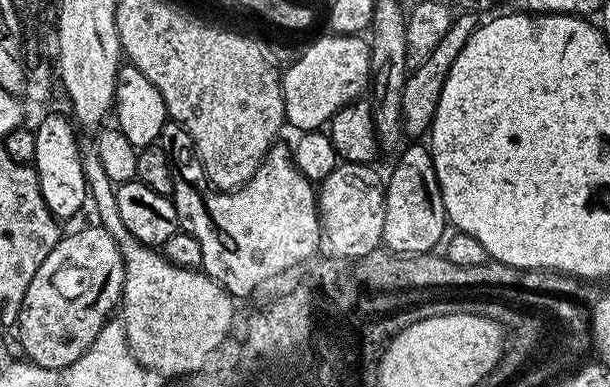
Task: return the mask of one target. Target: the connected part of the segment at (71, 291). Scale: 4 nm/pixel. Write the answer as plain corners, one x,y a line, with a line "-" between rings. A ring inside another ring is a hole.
102,226
84,227
61,236
34,273
16,324
25,358
43,369
67,369
89,349
122,298
123,255

